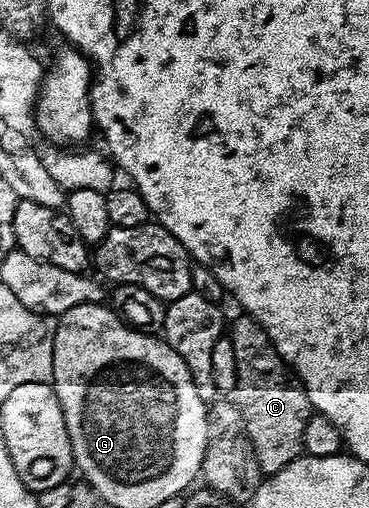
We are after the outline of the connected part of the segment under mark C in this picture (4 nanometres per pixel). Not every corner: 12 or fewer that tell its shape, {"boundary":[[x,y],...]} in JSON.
{"boundary":[[254,318],[230,321],[235,384],[263,474],[304,455],[303,385]]}

